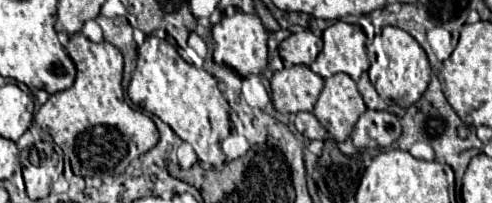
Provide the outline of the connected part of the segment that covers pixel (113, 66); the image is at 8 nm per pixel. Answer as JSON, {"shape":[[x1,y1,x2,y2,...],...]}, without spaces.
{"shape":[[75,33,67,43,67,53,77,67,75,83,73,83,73,87,69,87,65,91,49,95,47,103,41,105,39,113,35,115,35,123,39,123,41,129,45,129,53,137,53,141,63,149,63,155,71,161,71,169,75,175,79,175,79,177,115,177,115,175,121,175,121,173,125,173,125,169,129,167,129,163,133,159,141,157,145,151,149,151,157,145,159,131,147,115,133,111,125,103,125,93,121,87,123,55,117,47,113,47,107,41,93,43,83,33]]}

